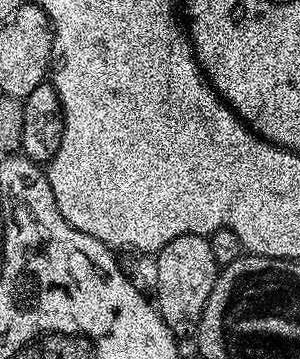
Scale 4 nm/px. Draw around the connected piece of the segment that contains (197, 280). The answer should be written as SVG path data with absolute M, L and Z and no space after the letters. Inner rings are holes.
M183 235L174 237L155 256L156 259L156 295L154 302L162 321L177 337L191 336L200 324L202 309L214 289L218 274L218 264L212 252L211 242L203 235Z

